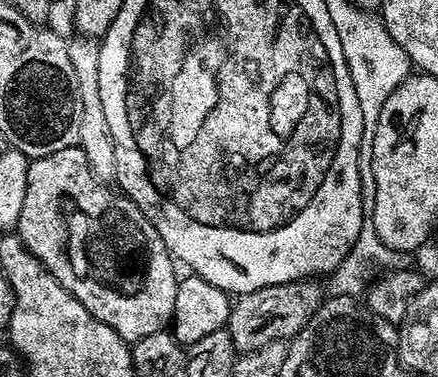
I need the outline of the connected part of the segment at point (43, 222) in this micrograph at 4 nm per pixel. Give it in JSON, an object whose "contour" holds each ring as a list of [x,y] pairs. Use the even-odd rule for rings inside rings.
{"contour":[[[77,144],[61,148],[61,152],[36,158],[27,168],[25,204],[21,204],[17,233],[25,248],[33,252],[33,256],[37,256],[43,267],[93,317],[109,324],[113,332],[117,332],[124,342],[130,344],[141,340],[141,336],[149,336],[149,332],[164,329],[170,323],[173,304],[177,300],[179,278],[177,273],[175,274],[176,259],[172,258],[171,251],[161,240],[161,236],[156,234],[153,224],[147,220],[141,208],[137,208],[137,204],[133,204],[126,194],[111,189],[110,185],[95,179],[89,168],[89,160],[85,160],[85,152],[81,152]],[[102,234],[116,234],[127,242],[135,242],[135,259],[132,260],[131,266],[127,262],[114,262],[107,246],[101,247],[100,250],[90,246],[90,242],[97,241]],[[94,262],[99,262],[100,274],[90,274]]]}

